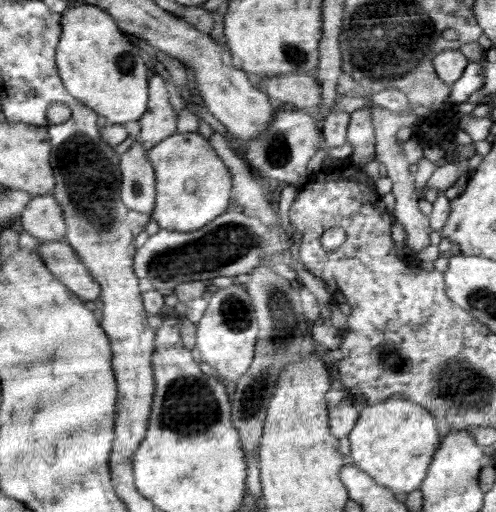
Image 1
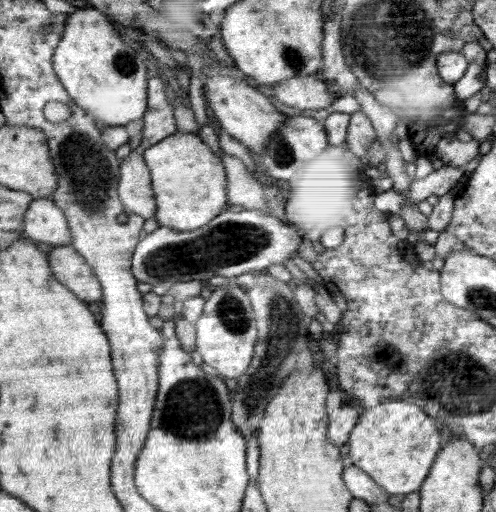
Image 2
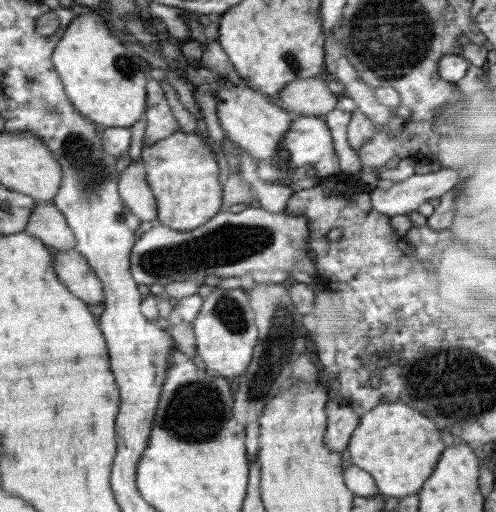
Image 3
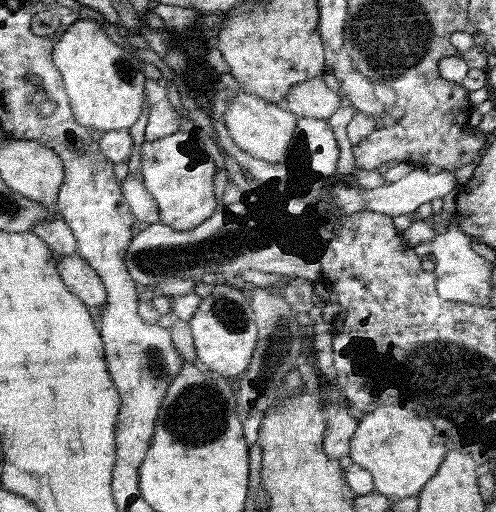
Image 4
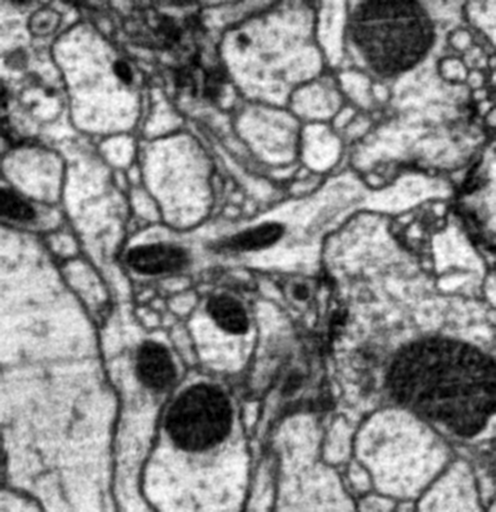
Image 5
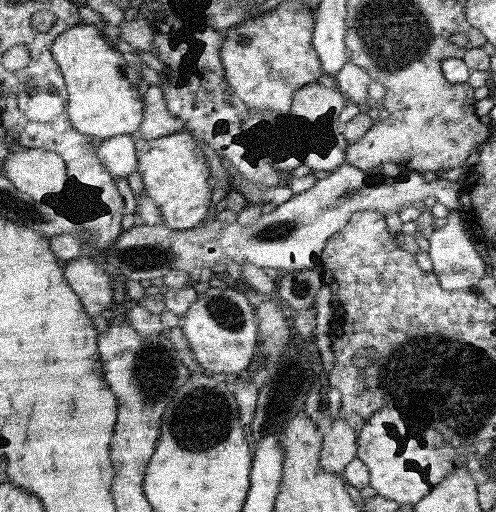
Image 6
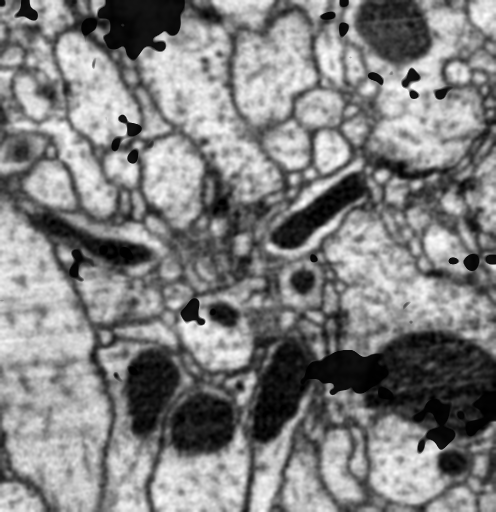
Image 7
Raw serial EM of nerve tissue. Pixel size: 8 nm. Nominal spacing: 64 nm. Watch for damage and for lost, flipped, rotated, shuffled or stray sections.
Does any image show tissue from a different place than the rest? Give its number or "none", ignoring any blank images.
none

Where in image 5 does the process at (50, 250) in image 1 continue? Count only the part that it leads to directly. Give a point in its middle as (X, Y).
(78, 274)

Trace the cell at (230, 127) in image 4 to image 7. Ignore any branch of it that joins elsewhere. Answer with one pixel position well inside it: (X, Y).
(290, 146)

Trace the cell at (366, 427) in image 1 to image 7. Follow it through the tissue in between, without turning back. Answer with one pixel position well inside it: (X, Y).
(409, 466)

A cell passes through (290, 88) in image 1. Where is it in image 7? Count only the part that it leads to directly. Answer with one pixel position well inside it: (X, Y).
(321, 108)

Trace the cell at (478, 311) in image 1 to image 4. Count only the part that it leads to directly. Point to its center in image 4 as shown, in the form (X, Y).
(463, 277)

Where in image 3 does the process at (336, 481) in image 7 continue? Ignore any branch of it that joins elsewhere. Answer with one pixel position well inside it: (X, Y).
(344, 422)

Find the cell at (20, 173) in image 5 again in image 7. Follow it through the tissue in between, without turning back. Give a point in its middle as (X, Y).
(48, 182)

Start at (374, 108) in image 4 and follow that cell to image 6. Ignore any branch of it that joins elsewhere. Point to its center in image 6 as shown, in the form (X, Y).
(354, 81)

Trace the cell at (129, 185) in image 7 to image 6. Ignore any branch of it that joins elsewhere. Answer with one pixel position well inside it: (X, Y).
(119, 155)

